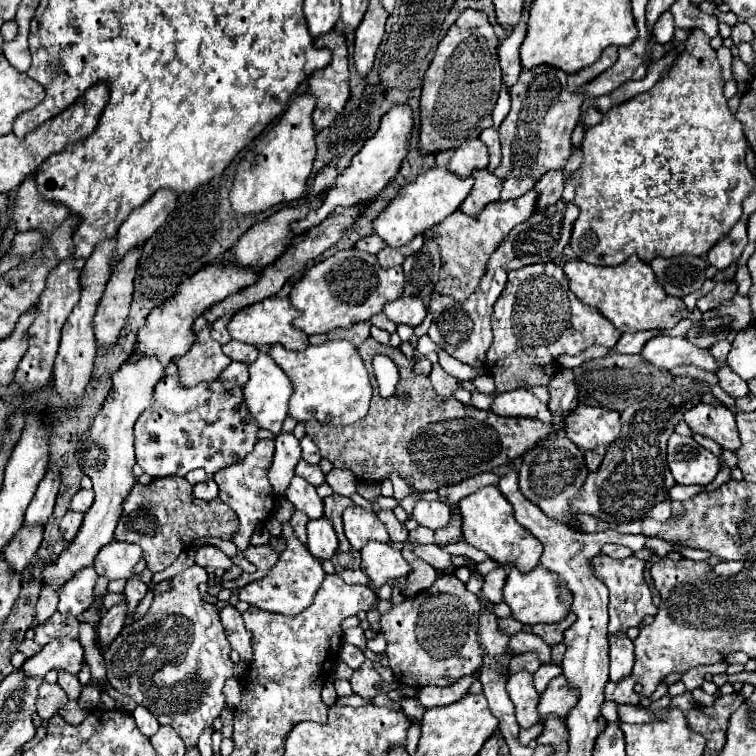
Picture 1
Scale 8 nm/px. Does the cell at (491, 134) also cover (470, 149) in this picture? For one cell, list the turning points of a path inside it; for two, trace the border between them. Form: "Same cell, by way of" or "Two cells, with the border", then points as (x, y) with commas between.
Two cells, with the border (478, 138), (479, 140), (481, 140), (481, 142), (483, 142), (483, 144), (485, 144), (485, 146), (487, 146), (489, 151), (490, 160), (487, 169)

